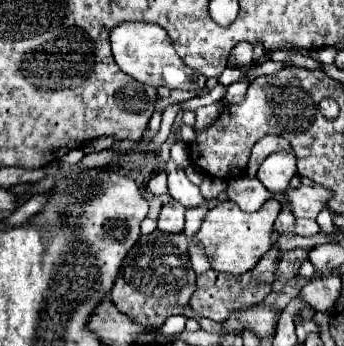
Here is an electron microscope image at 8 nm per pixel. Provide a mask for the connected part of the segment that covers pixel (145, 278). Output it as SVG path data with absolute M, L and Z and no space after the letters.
M153 230L149 236L141 236L135 246L127 252L119 276L111 288L111 302L119 312L127 314L131 320L143 328L161 328L165 320L173 314L181 314L195 292L195 272L191 268L187 238L183 232L167 234Z

